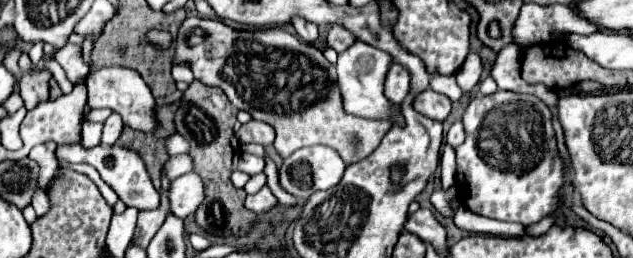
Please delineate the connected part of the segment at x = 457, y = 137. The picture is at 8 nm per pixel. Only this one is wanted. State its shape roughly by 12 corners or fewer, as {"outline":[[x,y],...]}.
{"outline":[[461,122],[449,128],[447,144],[457,148],[465,140]]}

